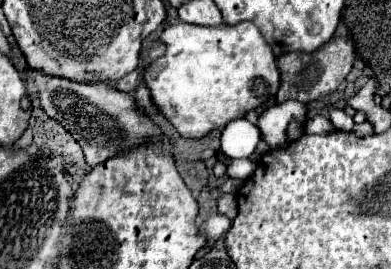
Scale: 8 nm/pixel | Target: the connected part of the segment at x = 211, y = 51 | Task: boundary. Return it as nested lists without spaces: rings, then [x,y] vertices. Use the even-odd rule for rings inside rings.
[[[242,21],[232,27],[174,23],[162,31],[160,39],[166,43],[166,53],[144,69],[144,81],[150,89],[154,105],[184,137],[204,137],[214,129],[222,129],[228,121],[264,107],[280,89],[280,71],[272,47],[266,43],[260,29],[250,21]]]

